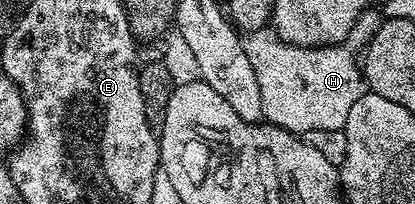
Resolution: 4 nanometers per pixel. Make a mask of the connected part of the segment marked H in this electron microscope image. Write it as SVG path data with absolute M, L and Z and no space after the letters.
M271 29L250 32L245 46L261 89L263 119L296 133L342 130L353 101L365 91L360 60L357 55L355 59L349 44L344 41L326 46L300 45L287 42Z

